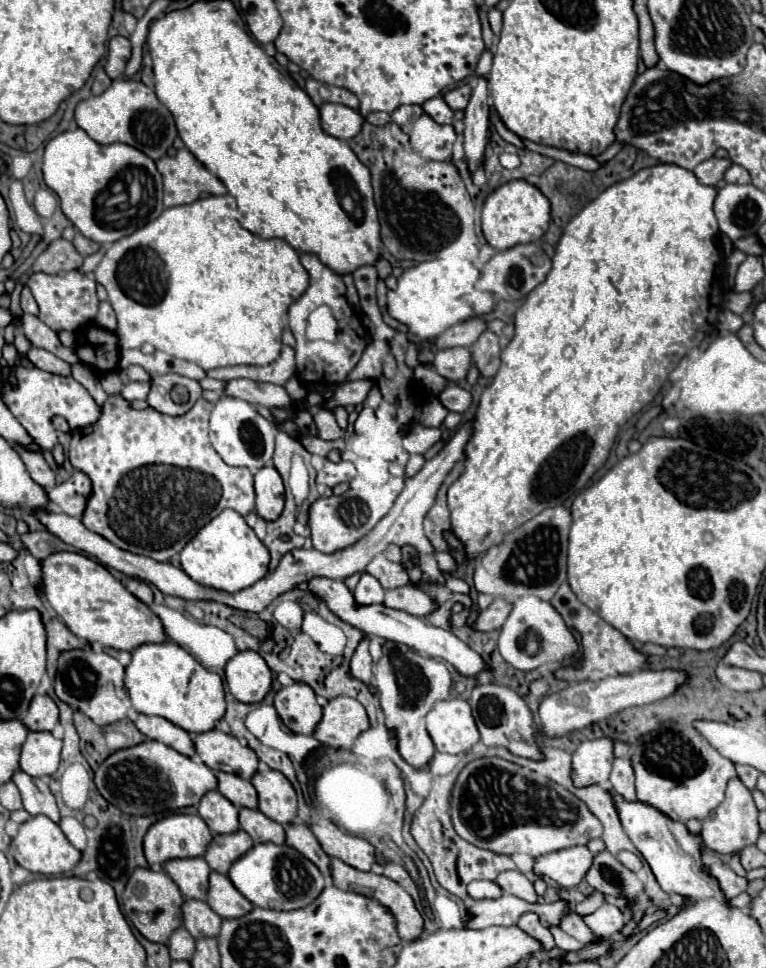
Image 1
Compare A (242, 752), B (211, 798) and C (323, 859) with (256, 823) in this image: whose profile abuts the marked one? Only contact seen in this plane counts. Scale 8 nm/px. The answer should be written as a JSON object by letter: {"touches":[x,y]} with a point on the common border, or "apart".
{"A":"apart","B":{"touches":[237,818]},"C":{"touches":[284,834]}}

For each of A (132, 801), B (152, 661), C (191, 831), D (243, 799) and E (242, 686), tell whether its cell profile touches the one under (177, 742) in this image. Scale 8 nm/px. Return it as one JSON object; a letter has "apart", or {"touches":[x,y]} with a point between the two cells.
{"A":{"touches":[171,747]},"B":{"touches":[169,721]},"C":"apart","D":"apart","E":"apart"}

